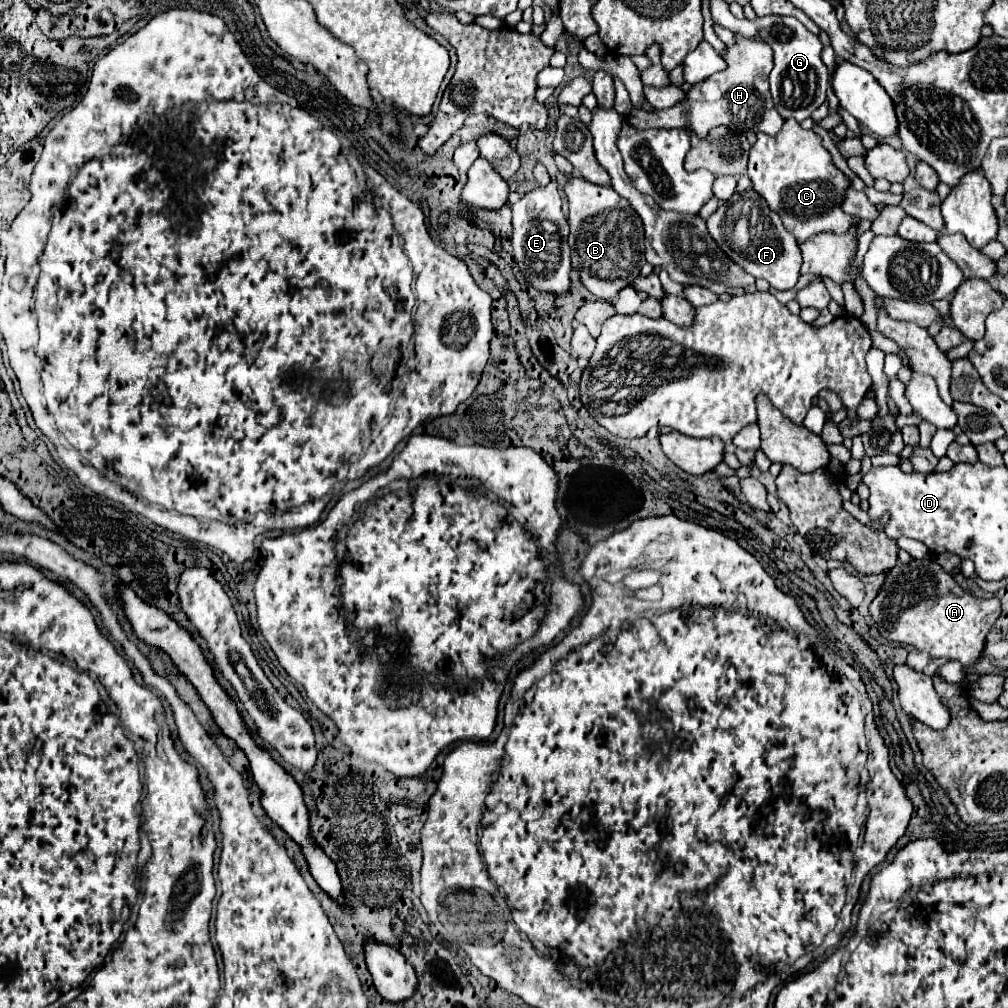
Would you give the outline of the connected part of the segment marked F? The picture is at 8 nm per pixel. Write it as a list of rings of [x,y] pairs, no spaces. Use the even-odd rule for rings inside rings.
[[[752,188],[734,194],[728,202],[724,202],[710,218],[708,218],[708,232],[716,240],[716,244],[748,274],[754,278],[764,278],[770,282],[776,290],[790,290],[794,288],[798,276],[800,276],[800,248],[782,226],[782,220],[778,214],[774,214],[766,200],[756,194]],[[746,226],[746,228],[742,228]]]

